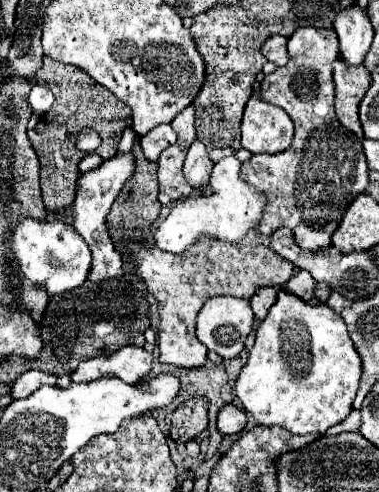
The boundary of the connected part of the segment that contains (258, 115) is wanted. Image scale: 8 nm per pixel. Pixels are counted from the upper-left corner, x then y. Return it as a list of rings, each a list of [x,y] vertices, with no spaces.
[[[253,95],[247,101],[241,145],[251,153],[279,153],[291,145],[293,121],[287,111]]]

